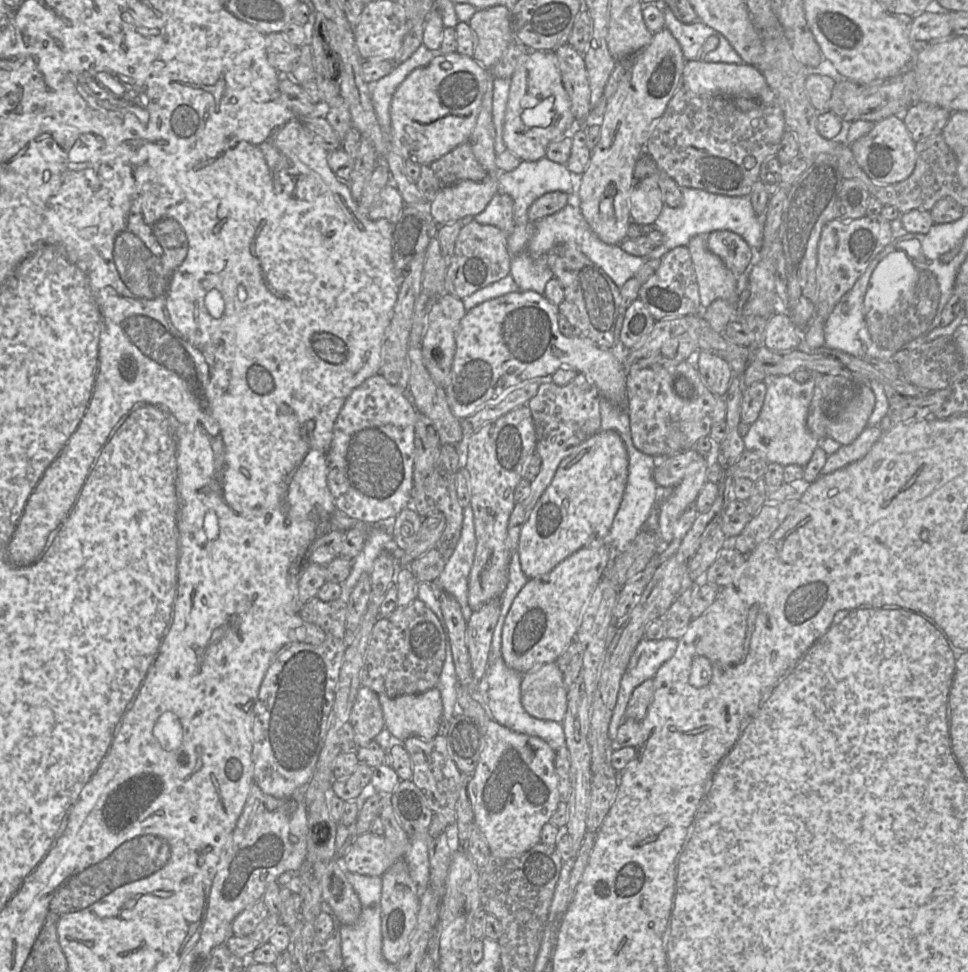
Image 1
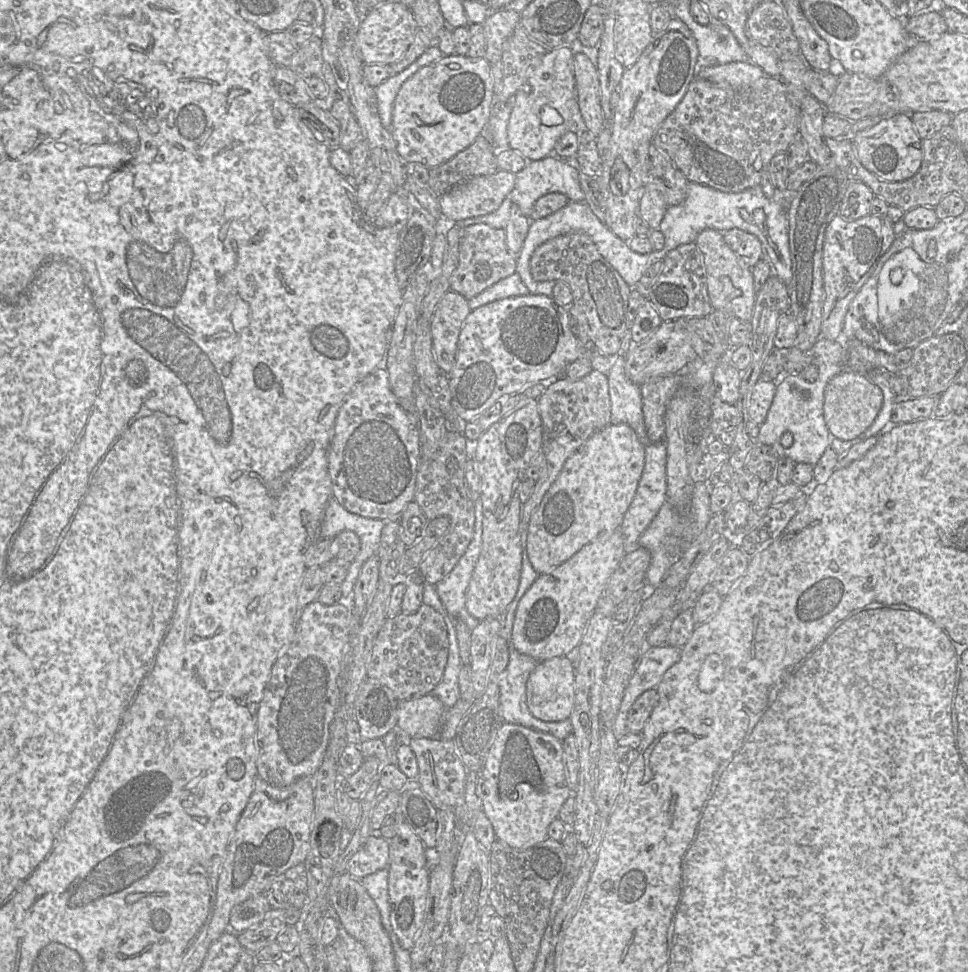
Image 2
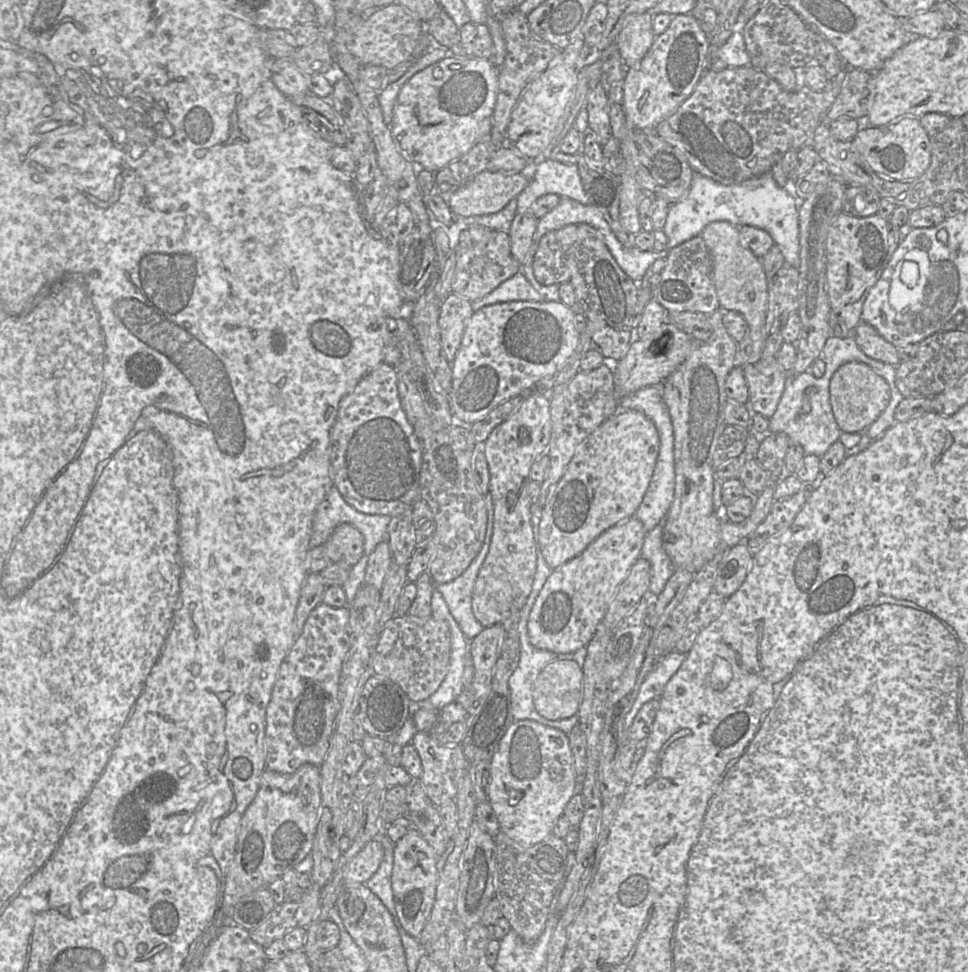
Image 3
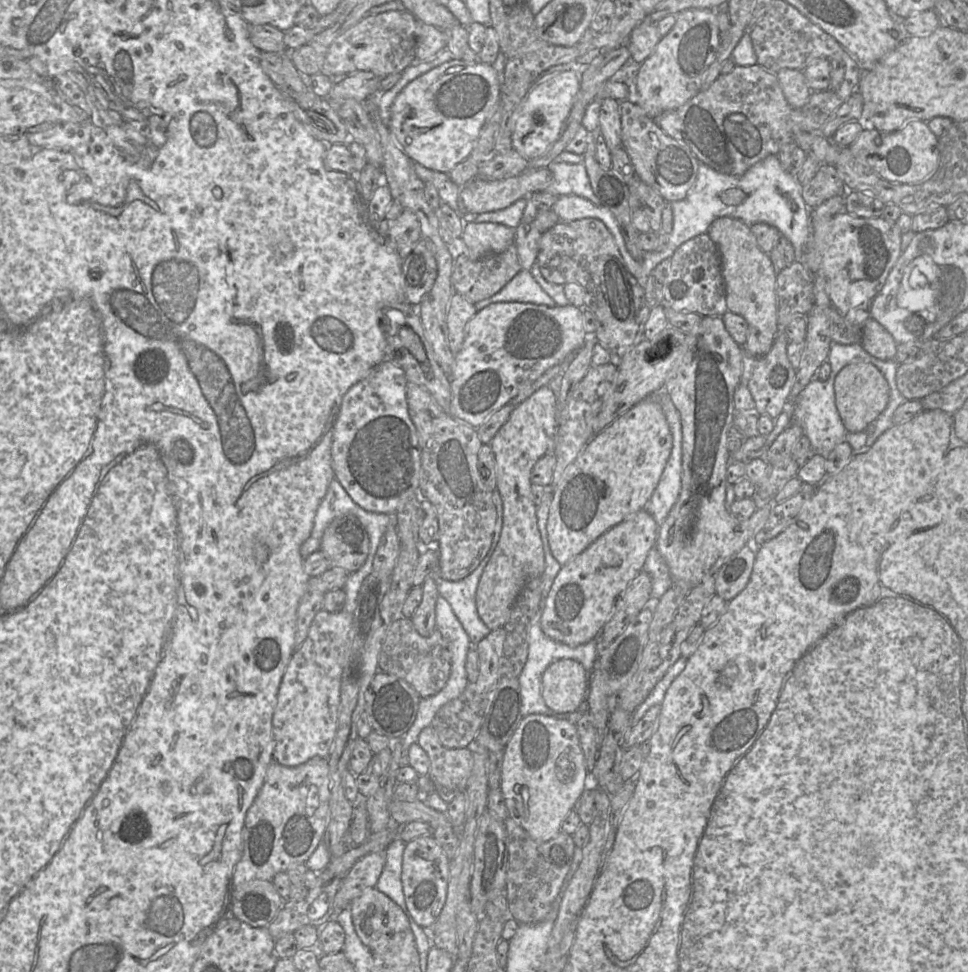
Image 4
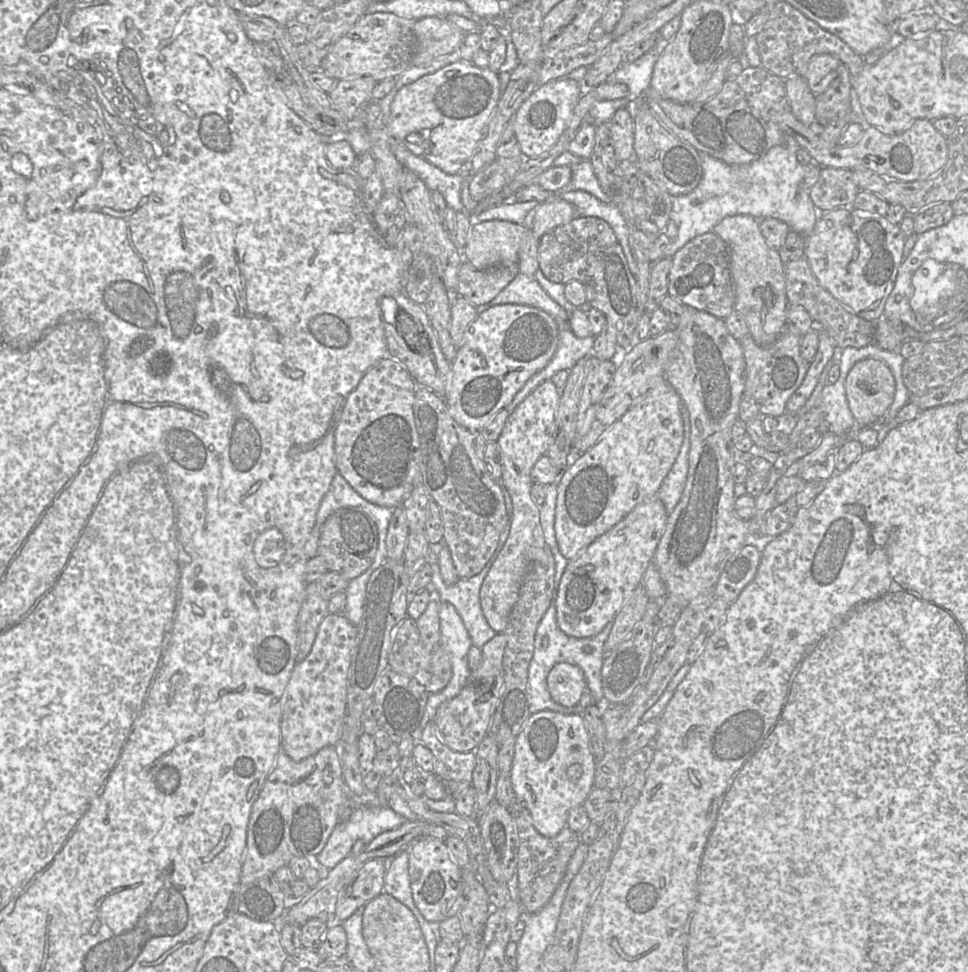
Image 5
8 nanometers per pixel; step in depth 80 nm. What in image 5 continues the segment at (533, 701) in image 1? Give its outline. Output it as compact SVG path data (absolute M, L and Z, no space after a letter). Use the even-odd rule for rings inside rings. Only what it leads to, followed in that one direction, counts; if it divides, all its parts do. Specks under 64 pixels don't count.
M562 662L556 664L547 676L551 698L565 707L575 706L587 689L584 672L578 666Z

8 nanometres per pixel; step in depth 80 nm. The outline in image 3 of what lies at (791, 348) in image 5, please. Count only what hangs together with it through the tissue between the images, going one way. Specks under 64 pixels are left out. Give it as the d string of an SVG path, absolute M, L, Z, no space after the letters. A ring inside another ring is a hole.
M775 357L742 366L748 386L748 407L753 413L770 419L781 399L789 372Z

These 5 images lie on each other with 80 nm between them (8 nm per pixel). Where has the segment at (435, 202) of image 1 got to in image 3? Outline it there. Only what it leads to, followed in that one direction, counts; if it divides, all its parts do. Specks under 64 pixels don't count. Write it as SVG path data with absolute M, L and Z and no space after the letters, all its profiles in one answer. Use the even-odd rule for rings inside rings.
M484 171L446 195L456 217L492 214L516 198L529 182L527 173Z

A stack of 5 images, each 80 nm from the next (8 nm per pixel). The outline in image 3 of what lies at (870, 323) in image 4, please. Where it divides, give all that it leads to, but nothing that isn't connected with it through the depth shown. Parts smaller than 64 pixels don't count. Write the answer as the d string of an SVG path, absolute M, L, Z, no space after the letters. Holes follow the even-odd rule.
M861 321L850 335L868 357L893 366L900 364L897 348L884 339L869 323Z

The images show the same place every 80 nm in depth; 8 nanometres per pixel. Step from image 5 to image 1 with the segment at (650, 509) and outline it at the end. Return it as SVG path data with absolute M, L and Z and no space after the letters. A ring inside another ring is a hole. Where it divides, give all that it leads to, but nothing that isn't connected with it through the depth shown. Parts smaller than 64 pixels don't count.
M590 544L563 560L550 573L528 580L515 598L502 629L501 656L509 668L526 674L558 659L575 640L584 609L604 577L613 552L613 549L605 544Z

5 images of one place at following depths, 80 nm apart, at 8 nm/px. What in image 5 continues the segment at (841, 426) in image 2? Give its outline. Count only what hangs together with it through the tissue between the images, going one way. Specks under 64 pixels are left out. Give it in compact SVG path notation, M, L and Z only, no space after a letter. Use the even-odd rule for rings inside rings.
M866 358L856 362L850 369L845 380L845 392L849 409L857 426L878 426L878 422L893 402L895 380L885 363Z

